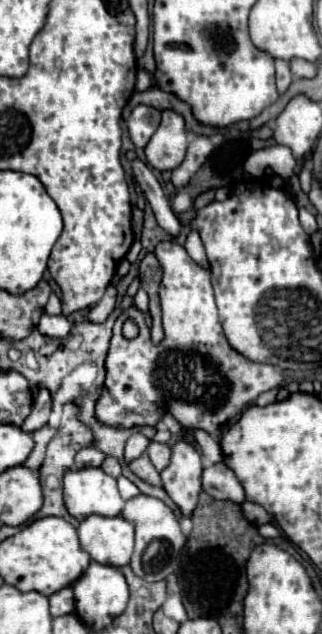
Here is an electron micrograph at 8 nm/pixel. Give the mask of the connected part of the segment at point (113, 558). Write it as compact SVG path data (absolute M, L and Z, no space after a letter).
M89 515L77 527L83 549L93 561L123 567L133 555L135 525L121 515L101 517Z

